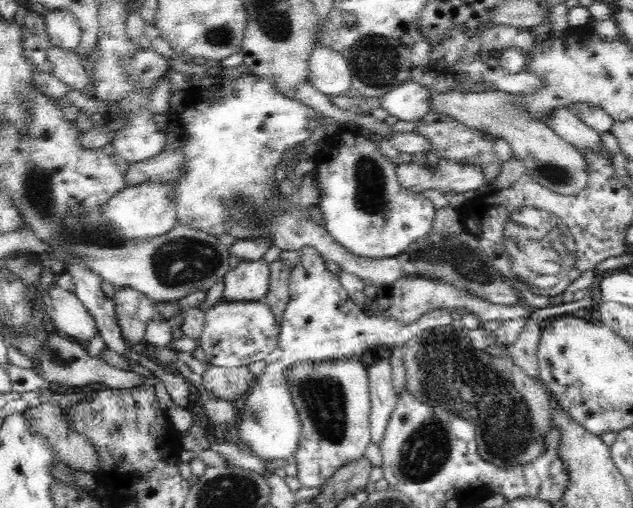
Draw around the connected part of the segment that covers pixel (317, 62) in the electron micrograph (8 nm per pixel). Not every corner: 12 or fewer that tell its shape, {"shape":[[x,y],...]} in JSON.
{"shape":[[314,44],[309,83],[343,96],[352,71],[341,54]]}

